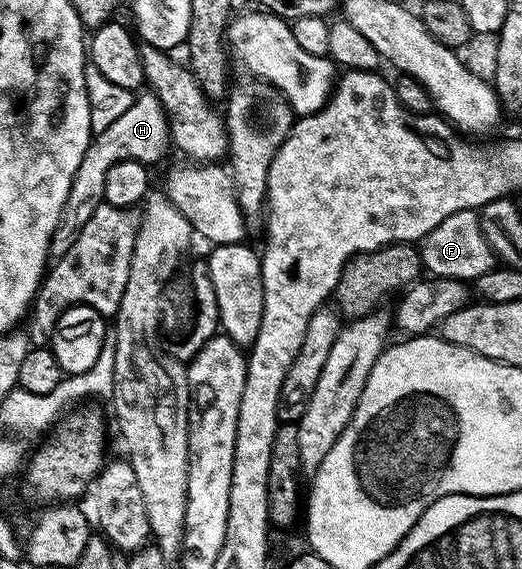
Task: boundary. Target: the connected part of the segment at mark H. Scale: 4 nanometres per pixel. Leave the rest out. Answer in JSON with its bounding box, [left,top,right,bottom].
[49,92,170,259]

